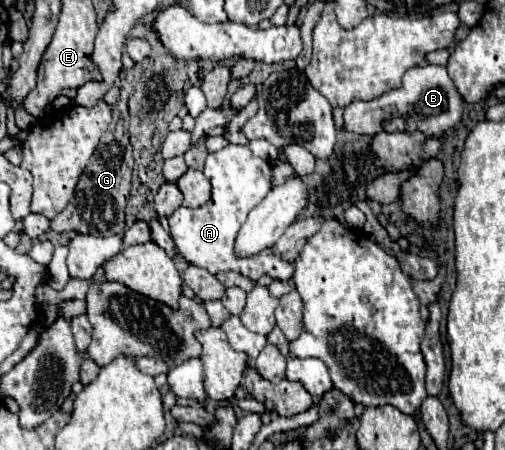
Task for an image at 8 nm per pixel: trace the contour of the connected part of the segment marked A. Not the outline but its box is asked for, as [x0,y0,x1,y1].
[170,144,292,280]

